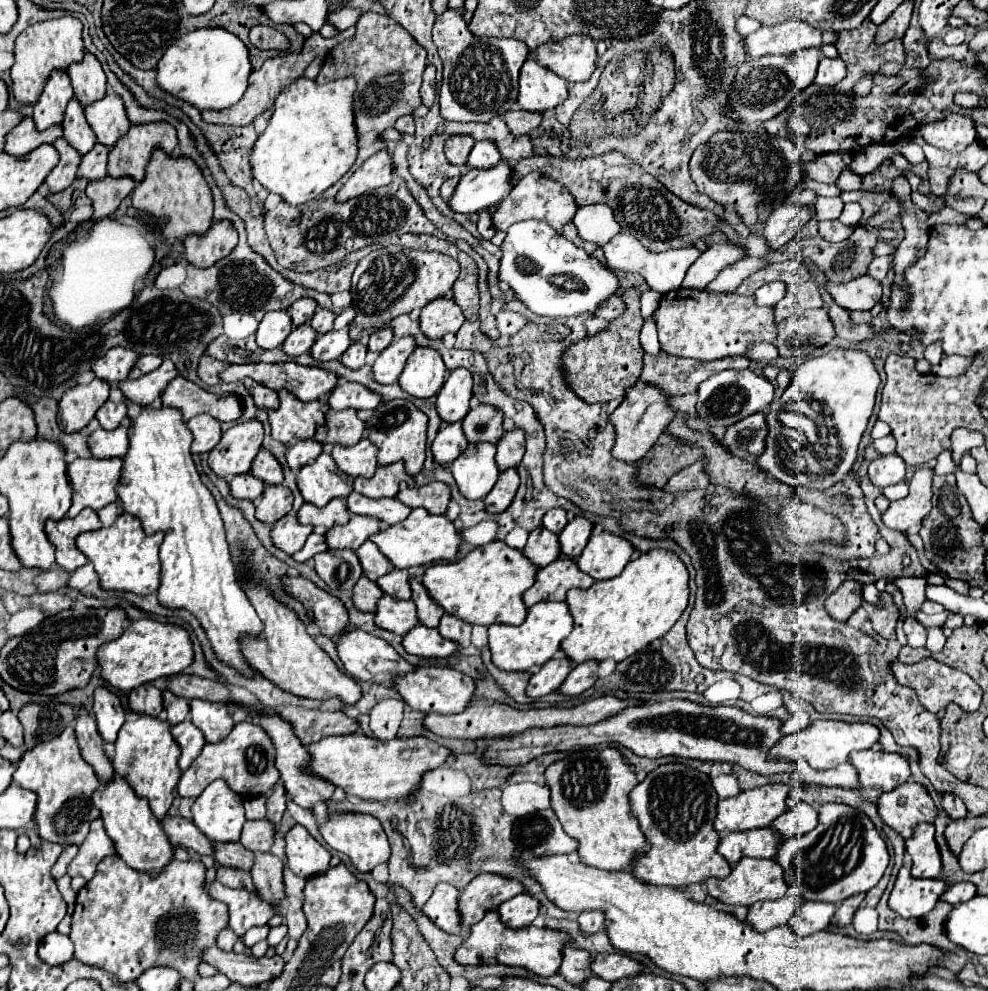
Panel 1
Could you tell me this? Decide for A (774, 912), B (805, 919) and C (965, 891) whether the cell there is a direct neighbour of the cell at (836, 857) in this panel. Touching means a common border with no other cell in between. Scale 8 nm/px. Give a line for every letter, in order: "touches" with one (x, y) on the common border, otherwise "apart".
A: touches (797, 894)
B: touches (821, 901)
C: apart

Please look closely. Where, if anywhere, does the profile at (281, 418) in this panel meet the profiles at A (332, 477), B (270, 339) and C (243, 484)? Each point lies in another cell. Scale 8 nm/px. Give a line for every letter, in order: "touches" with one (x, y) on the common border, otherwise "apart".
A: apart
B: apart
C: apart

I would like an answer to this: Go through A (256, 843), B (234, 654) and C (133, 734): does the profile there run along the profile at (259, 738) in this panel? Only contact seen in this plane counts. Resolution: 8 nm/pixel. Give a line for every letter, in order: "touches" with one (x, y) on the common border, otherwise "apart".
A: apart
B: apart
C: touches (178, 781)

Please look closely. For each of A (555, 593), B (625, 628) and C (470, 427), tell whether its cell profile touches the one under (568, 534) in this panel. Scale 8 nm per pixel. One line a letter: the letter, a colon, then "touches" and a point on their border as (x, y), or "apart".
A: touches (569, 556)
B: apart
C: apart

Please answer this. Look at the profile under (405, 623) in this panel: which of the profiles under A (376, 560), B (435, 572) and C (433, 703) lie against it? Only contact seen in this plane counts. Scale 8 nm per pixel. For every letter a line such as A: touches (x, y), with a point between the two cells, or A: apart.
A: apart
B: apart
C: apart

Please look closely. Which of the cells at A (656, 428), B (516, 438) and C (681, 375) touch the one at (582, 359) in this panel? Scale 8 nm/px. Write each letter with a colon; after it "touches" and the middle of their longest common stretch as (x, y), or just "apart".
A: touches (628, 387)
B: apart
C: touches (643, 366)

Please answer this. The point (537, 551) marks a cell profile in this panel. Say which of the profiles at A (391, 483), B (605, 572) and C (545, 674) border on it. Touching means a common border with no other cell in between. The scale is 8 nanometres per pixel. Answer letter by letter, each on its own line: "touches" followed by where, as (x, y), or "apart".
A: apart
B: apart
C: apart

